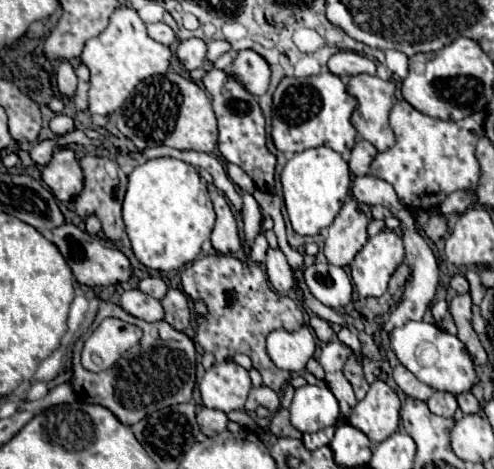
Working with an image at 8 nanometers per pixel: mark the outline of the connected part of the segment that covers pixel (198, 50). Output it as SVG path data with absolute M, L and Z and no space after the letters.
M187 39L187 41L181 41L177 45L177 57L179 61L185 65L187 71L193 71L193 69L199 69L205 65L207 61L207 43L203 39Z

